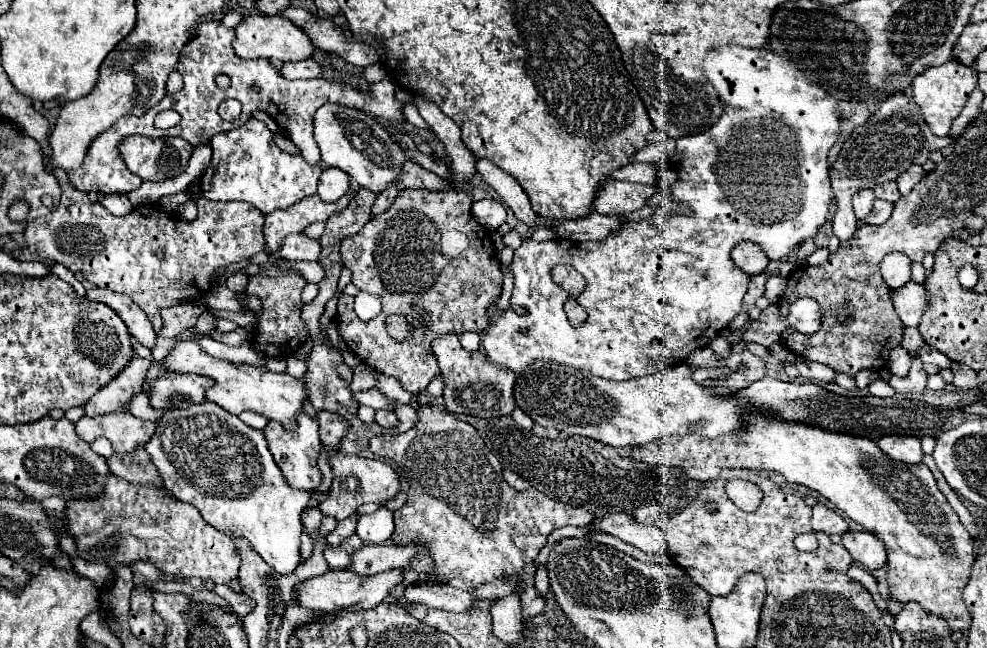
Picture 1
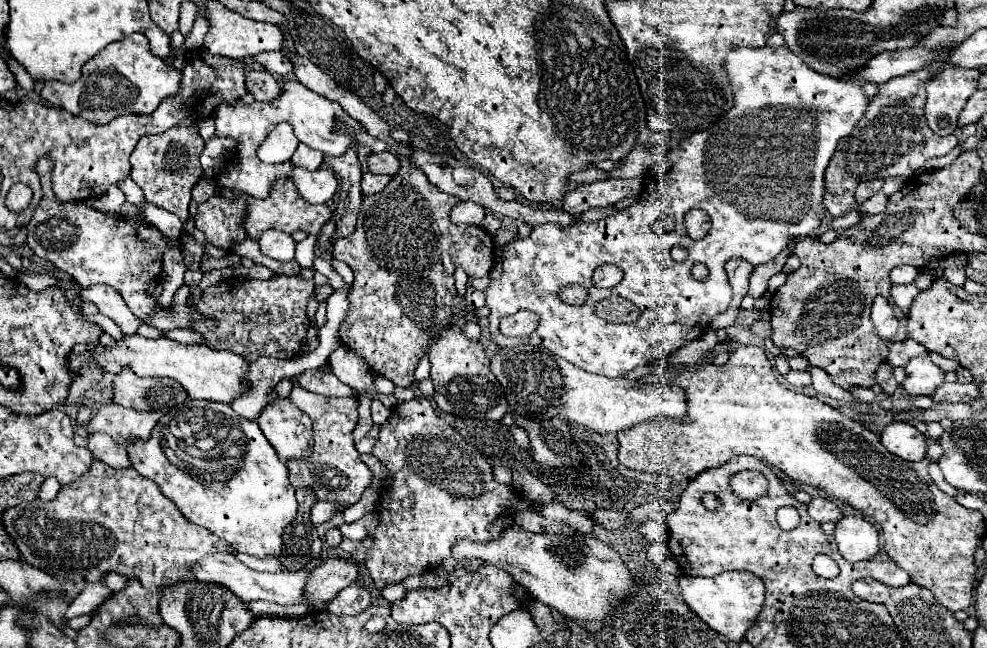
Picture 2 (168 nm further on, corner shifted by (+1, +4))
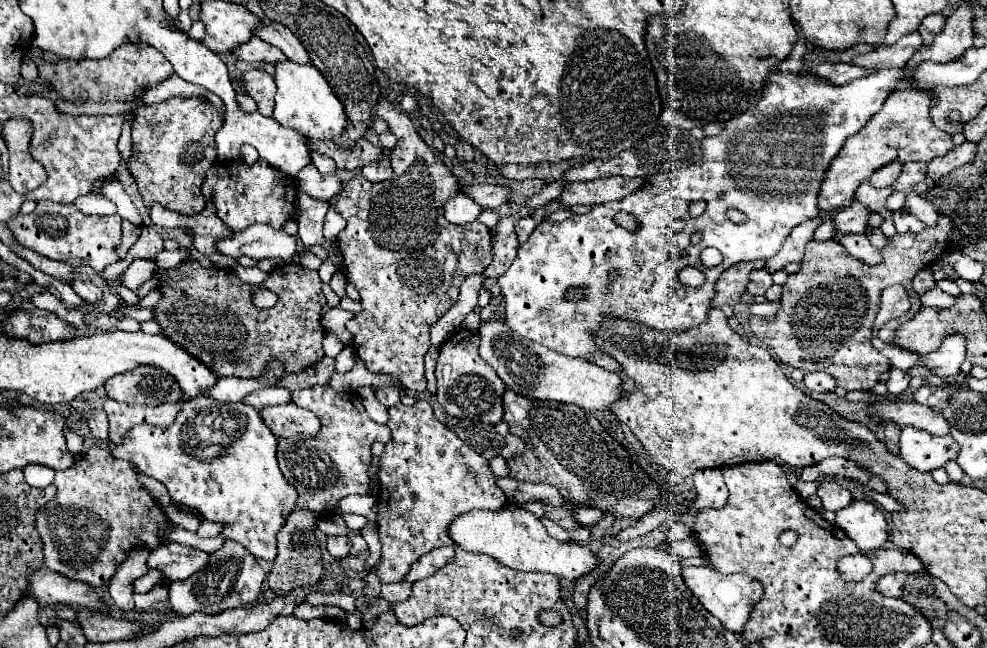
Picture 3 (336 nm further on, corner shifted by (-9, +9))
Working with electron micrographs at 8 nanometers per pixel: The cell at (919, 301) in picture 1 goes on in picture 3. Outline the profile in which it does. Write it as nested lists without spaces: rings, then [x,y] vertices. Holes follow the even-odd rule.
[[[933,287],[927,293],[919,295],[919,301],[921,301],[921,305],[931,305],[931,307],[941,307],[943,309],[943,307],[951,307],[955,303],[955,297],[943,293],[939,287]]]

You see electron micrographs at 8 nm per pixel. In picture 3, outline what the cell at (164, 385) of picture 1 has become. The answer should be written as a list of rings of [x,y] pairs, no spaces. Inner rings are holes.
[[[151,365],[111,377],[105,389],[111,399],[129,405],[161,405],[183,399],[183,391],[175,377]]]

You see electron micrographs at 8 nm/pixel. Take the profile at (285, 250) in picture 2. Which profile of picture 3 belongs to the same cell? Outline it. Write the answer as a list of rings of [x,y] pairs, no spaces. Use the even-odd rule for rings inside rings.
[[[251,225],[251,229],[237,231],[233,237],[217,243],[217,249],[233,259],[247,255],[255,261],[265,257],[277,257],[287,261],[297,251],[297,239],[287,235],[283,229],[273,229],[271,225]]]

